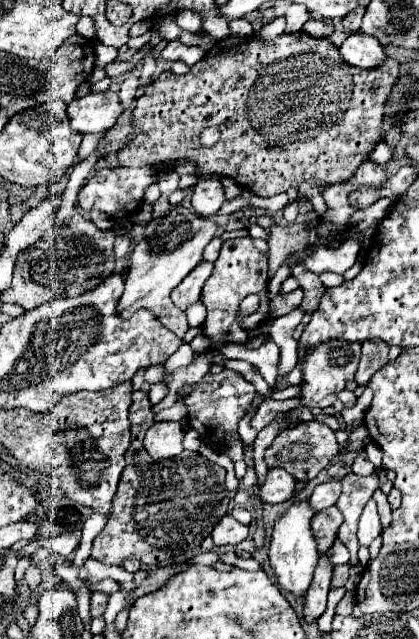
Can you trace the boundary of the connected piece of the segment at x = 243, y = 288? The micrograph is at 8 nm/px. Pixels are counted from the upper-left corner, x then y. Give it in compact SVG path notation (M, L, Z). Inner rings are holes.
M241 237L241 239L227 239L223 243L221 255L215 261L215 271L213 275L207 279L207 285L203 285L203 293L201 293L201 303L207 307L207 319L203 323L203 327L217 327L223 329L225 321L233 321L233 305L239 307L239 297L247 297L247 295L259 295L261 297L261 305L257 309L255 315L249 315L245 319L241 319L241 327L245 331L253 331L259 325L265 323L267 313L269 313L269 297L267 297L267 251L259 251L253 243L251 237Z

